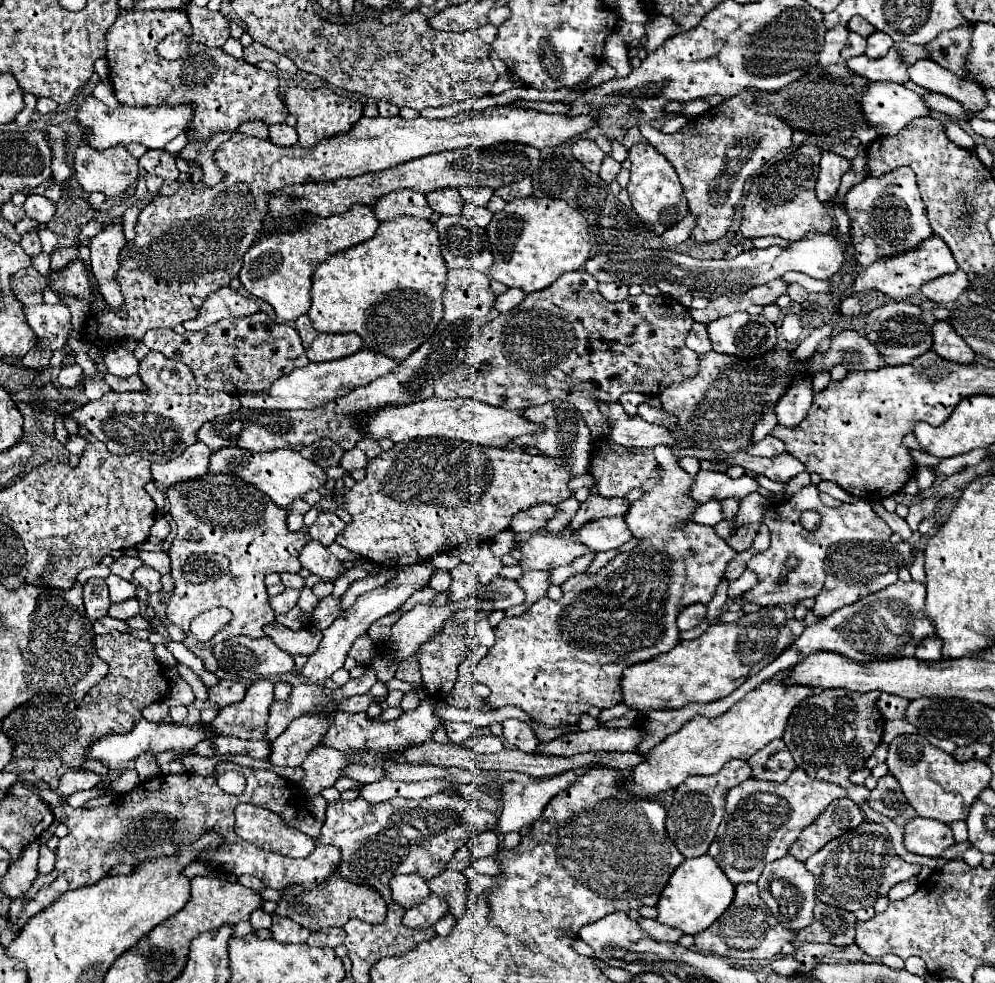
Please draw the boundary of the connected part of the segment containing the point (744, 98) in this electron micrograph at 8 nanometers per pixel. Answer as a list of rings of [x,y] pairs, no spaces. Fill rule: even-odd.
[[[757,88],[741,90],[741,94],[709,108],[697,118],[691,118],[675,134],[665,134],[647,122],[639,122],[641,134],[675,166],[681,178],[689,208],[699,218],[691,232],[695,242],[719,240],[725,236],[733,220],[733,210],[743,196],[745,180],[777,152],[793,144],[791,136],[795,130],[785,122],[785,118],[757,112],[757,100],[761,94],[765,92]]]

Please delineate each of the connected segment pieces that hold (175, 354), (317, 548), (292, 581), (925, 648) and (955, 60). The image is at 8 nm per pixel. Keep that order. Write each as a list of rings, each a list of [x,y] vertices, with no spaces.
[[[261,310],[245,318],[223,318],[199,332],[177,334],[173,330],[165,330],[163,334],[161,328],[155,328],[143,336],[143,344],[167,358],[185,362],[199,386],[215,388],[233,396],[267,390],[281,376],[309,364],[297,330],[287,322],[275,322]]]
[[[311,540],[299,554],[299,560],[301,560],[301,566],[311,570],[313,574],[317,574],[323,582],[331,582],[335,584],[343,574],[345,570],[341,568],[339,560],[323,546],[319,544],[317,540]]]
[[[285,572],[285,574],[281,574],[281,584],[285,588],[303,588],[305,580],[303,580],[301,574],[289,574],[289,572]]]
[[[933,636],[933,638],[927,638],[919,644],[917,652],[915,652],[915,658],[919,660],[927,660],[927,662],[933,662],[933,660],[943,660],[943,654],[941,654],[941,638]]]
[[[961,24],[957,30],[941,32],[933,42],[925,44],[925,50],[929,50],[929,58],[953,72],[961,80],[975,82],[973,74],[969,74],[965,62],[967,54],[971,50],[971,34],[973,24]]]

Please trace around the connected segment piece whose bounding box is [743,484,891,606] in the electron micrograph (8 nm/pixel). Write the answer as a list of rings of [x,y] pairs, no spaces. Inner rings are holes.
[[[807,484],[805,488],[801,488],[797,494],[793,494],[785,502],[771,504],[765,510],[763,520],[765,520],[769,532],[771,532],[771,544],[769,544],[769,548],[765,552],[755,554],[747,562],[747,568],[751,568],[753,572],[757,572],[759,584],[753,590],[749,590],[749,592],[743,594],[743,598],[747,602],[759,604],[759,606],[793,604],[793,602],[803,600],[803,598],[815,598],[817,592],[821,592],[823,582],[825,582],[823,560],[825,560],[827,548],[831,544],[845,542],[845,540],[861,540],[861,542],[889,540],[889,536],[891,536],[891,528],[873,512],[873,508],[871,508],[871,504],[867,500],[845,502],[839,508],[827,508],[819,500],[819,490],[817,490],[815,484]],[[805,510],[813,510],[813,512],[817,512],[821,516],[821,522],[819,522],[817,530],[813,530],[813,532],[811,530],[805,530],[801,526],[801,522],[799,522],[799,518],[801,518],[801,514]],[[789,558],[795,558],[797,560],[797,566],[791,572],[787,572],[785,584],[783,586],[777,586],[781,582],[781,574],[783,574],[785,562]]]

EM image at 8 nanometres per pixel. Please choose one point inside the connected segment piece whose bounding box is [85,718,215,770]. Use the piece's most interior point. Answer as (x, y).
(115, 751)

